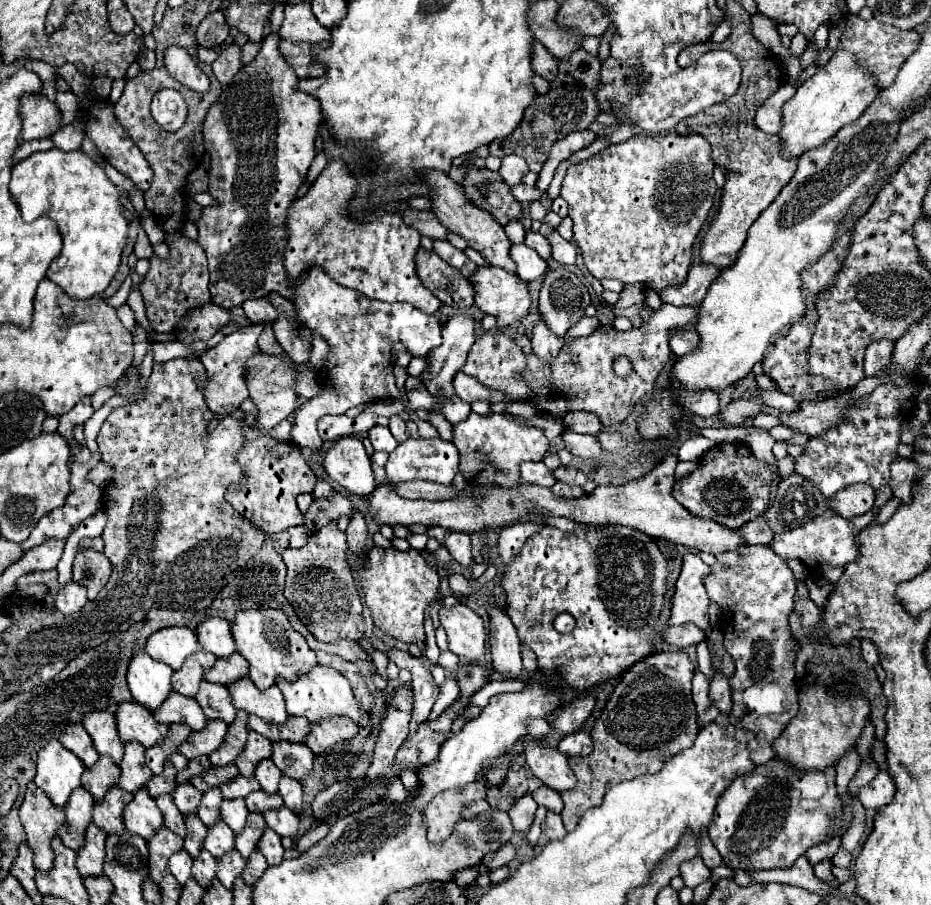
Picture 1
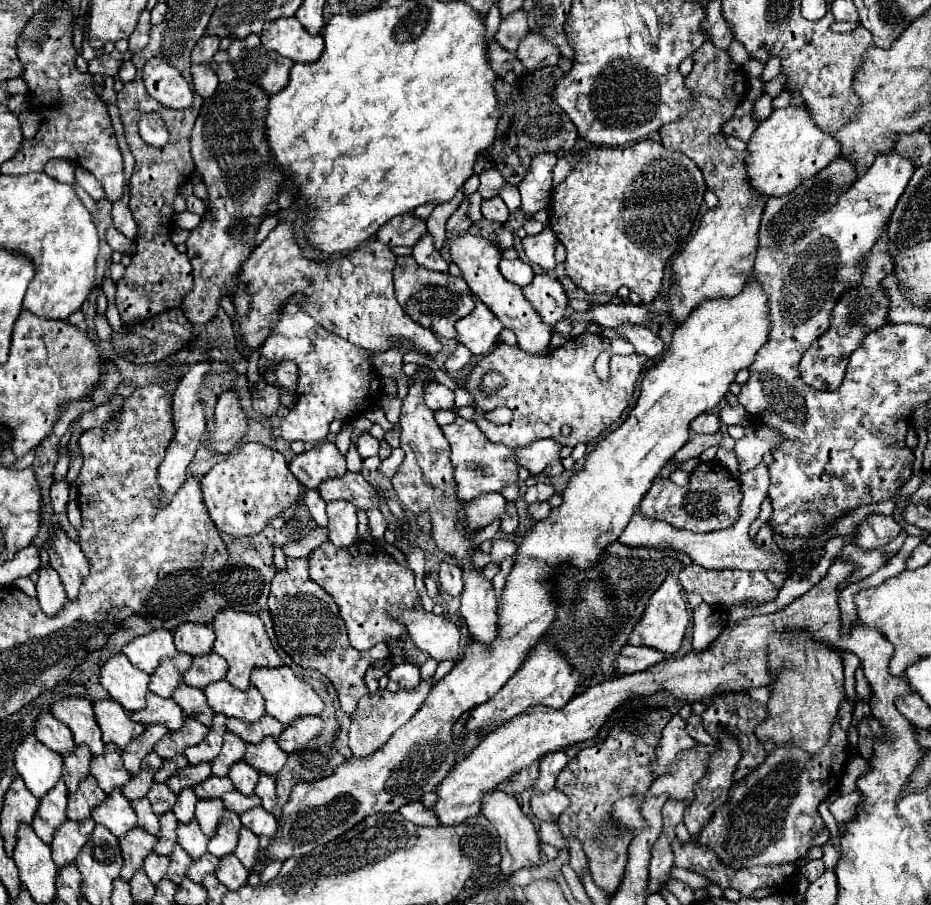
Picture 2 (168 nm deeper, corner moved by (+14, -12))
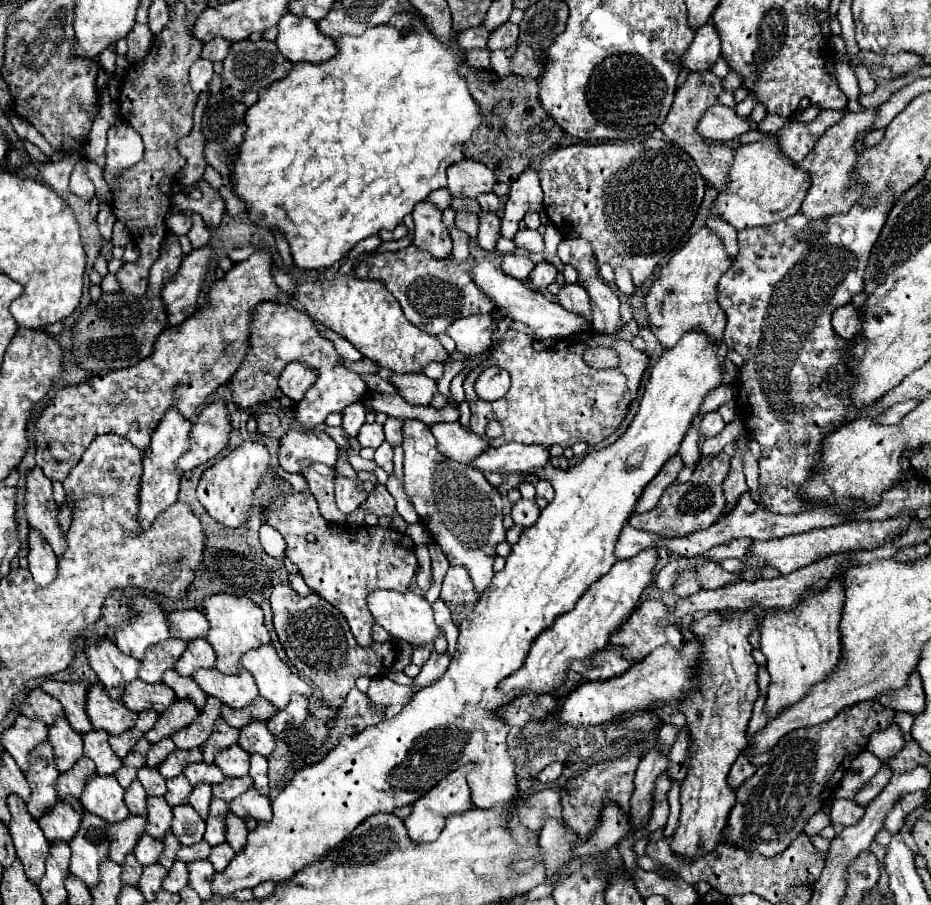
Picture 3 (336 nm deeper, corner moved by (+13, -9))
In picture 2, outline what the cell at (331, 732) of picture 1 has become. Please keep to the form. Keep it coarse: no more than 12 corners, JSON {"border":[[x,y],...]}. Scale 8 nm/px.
{"border":[[300,716],[278,736],[284,752],[302,750],[320,736],[318,716]]}

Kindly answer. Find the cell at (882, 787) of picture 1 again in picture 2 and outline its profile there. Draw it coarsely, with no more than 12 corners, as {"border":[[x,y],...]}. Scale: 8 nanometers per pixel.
{"border":[[856,790],[830,804],[834,820],[844,826],[856,816],[862,794]]}

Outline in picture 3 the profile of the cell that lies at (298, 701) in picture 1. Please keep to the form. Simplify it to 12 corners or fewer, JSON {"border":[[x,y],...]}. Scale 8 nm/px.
{"border":[[273,645],[247,651],[241,665],[275,709],[311,685],[279,659]]}

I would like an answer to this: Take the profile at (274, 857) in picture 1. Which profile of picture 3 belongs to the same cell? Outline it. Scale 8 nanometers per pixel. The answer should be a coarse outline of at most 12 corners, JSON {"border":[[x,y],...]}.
{"border":[[227,813],[227,843],[239,853],[249,831],[245,821]]}

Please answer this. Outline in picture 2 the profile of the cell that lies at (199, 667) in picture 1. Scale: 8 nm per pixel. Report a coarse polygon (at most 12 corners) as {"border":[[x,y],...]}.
{"border":[[192,656],[164,658],[150,676],[150,692],[170,698]]}

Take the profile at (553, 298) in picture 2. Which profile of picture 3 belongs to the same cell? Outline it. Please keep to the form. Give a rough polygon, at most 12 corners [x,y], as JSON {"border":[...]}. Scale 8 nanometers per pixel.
{"border":[[539,261],[529,275],[537,291],[555,283],[557,267]]}

